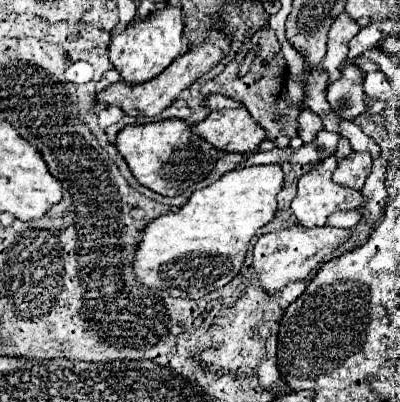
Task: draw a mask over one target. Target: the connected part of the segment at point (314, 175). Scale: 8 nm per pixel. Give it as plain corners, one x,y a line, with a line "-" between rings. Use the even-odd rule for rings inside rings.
331,154
329,158
315,164
305,176
301,176
297,196
291,202
291,212
297,216
299,224
303,224
303,226
323,226
327,222
329,214
333,214
337,210
355,210
355,208
361,206
363,196
361,196
359,190
343,188
343,186
339,186
331,180
331,172
335,170
335,166
337,166
337,158
335,158
335,154

